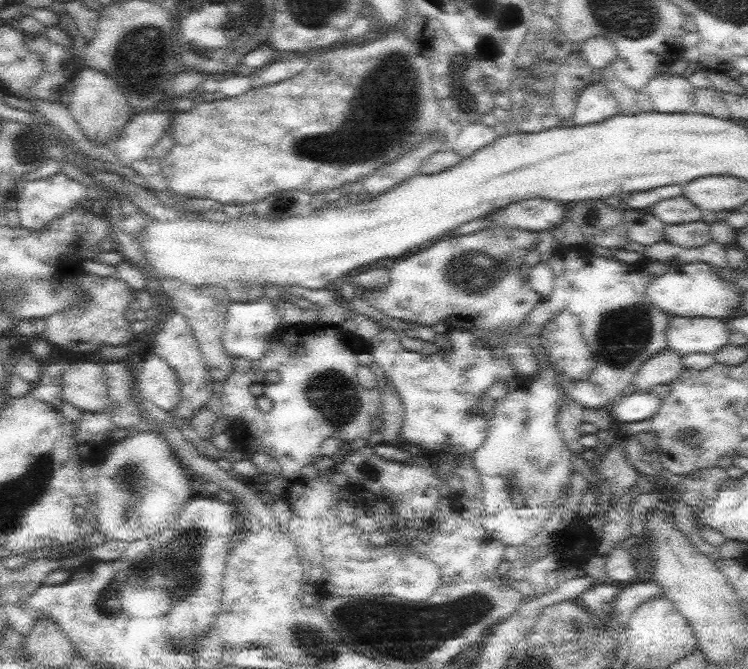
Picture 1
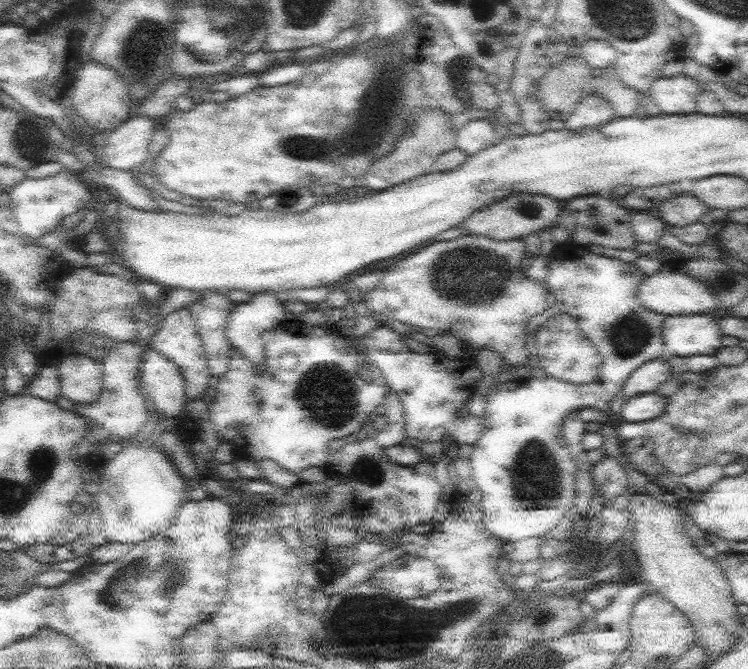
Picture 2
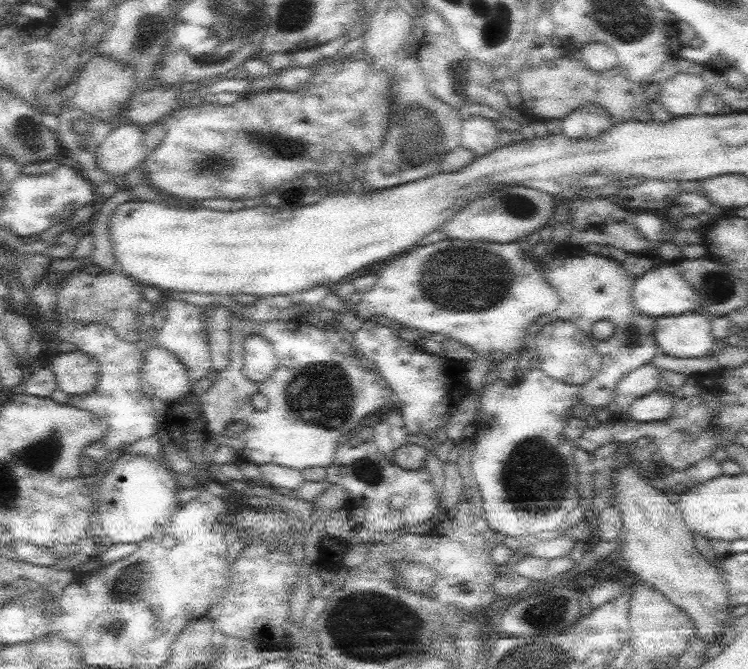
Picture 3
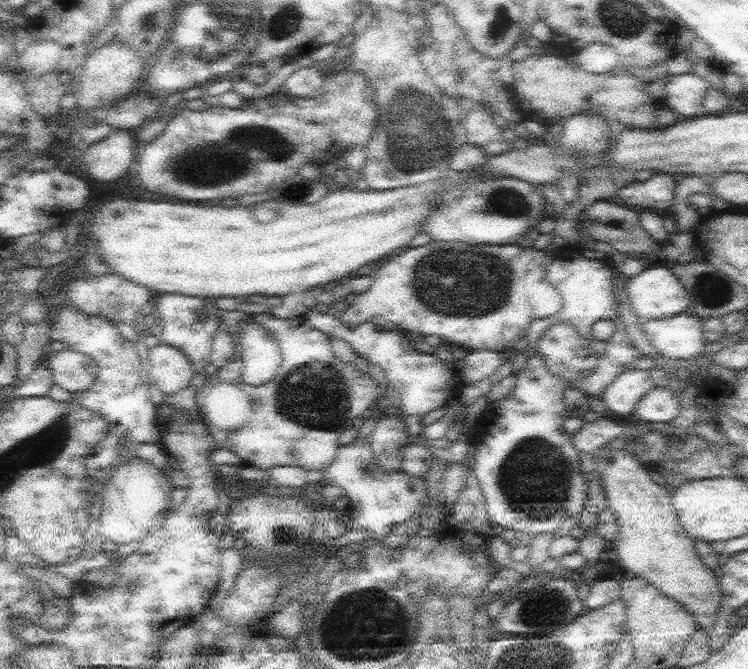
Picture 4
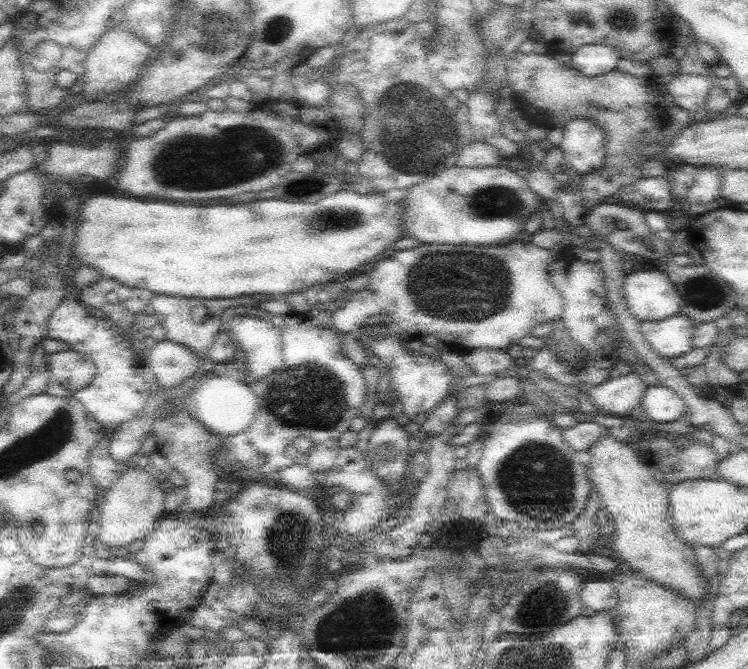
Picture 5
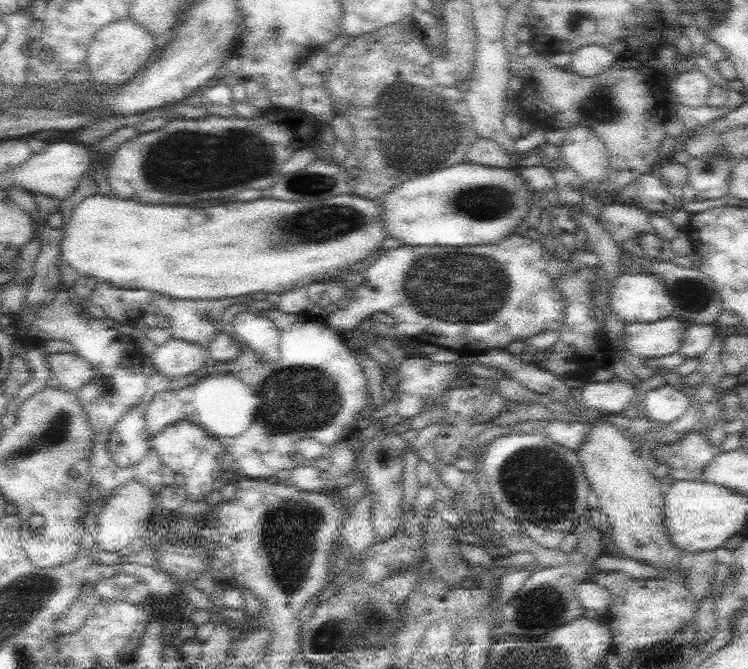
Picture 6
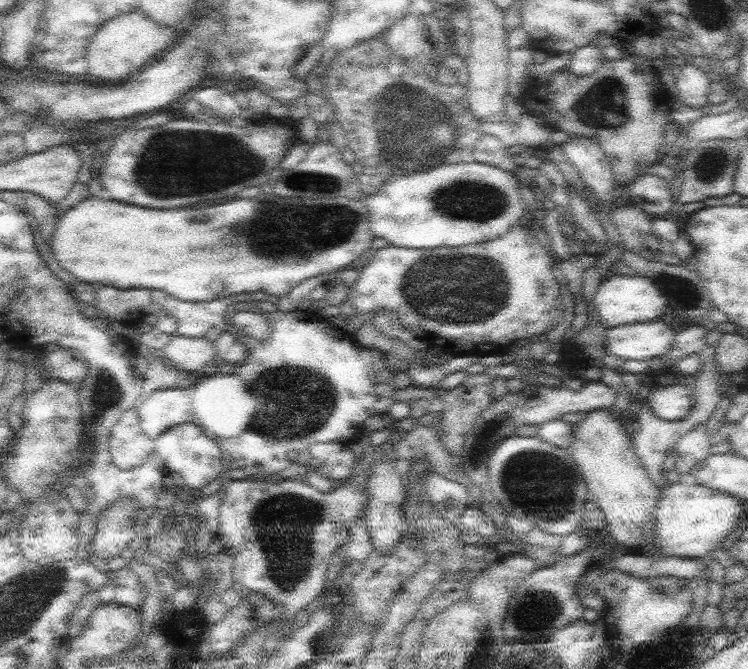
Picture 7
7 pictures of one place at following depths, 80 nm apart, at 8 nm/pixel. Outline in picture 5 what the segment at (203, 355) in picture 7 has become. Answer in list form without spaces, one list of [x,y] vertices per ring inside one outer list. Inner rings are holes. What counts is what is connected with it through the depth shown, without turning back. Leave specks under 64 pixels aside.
[[[170,340],[157,343],[152,352],[144,354],[150,354],[146,366],[151,366],[153,371],[148,372],[149,379],[159,382],[162,388],[176,388],[176,385],[194,375],[198,366],[203,364],[196,353],[188,346],[184,347],[184,344]]]

